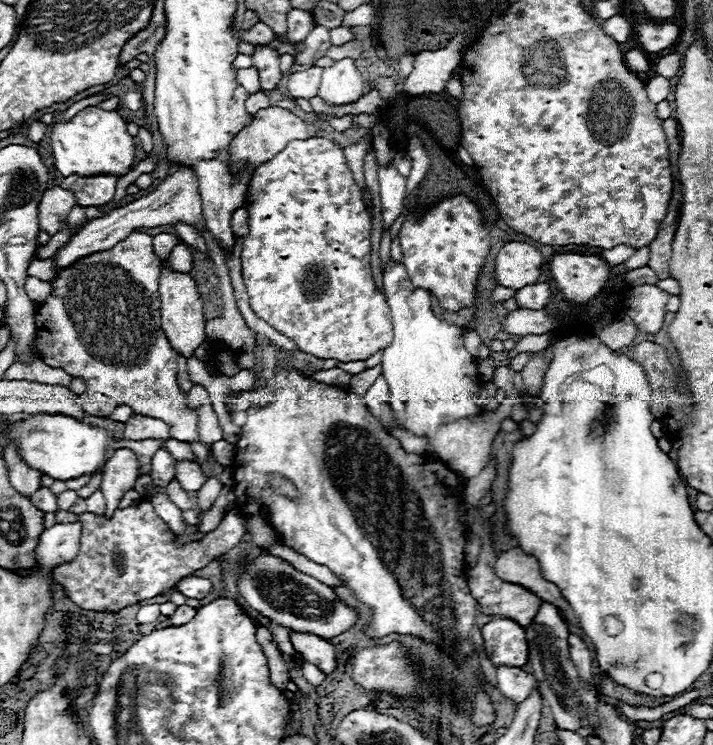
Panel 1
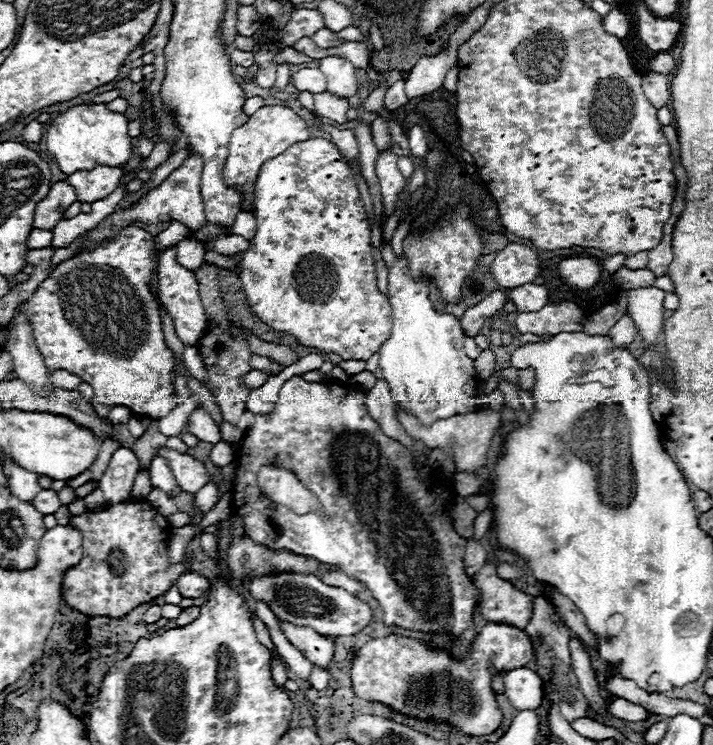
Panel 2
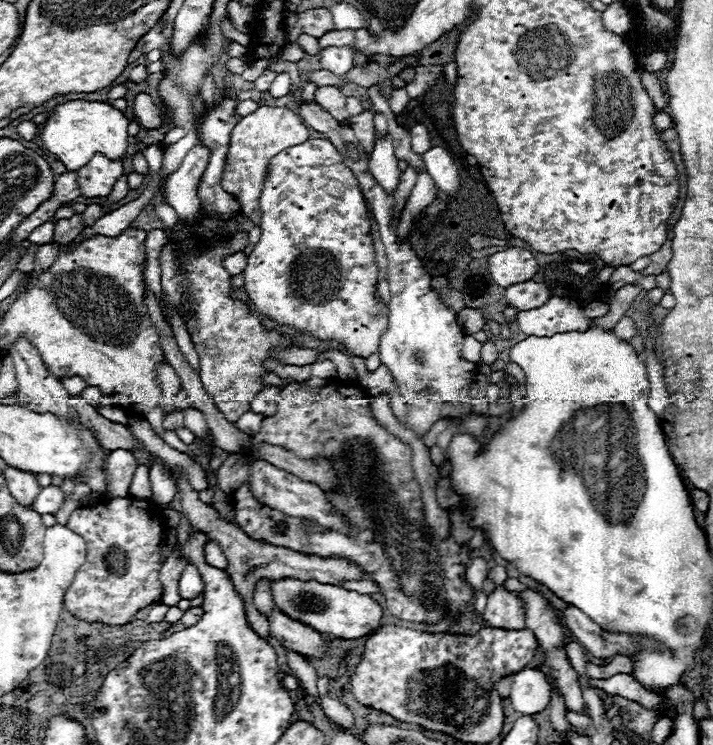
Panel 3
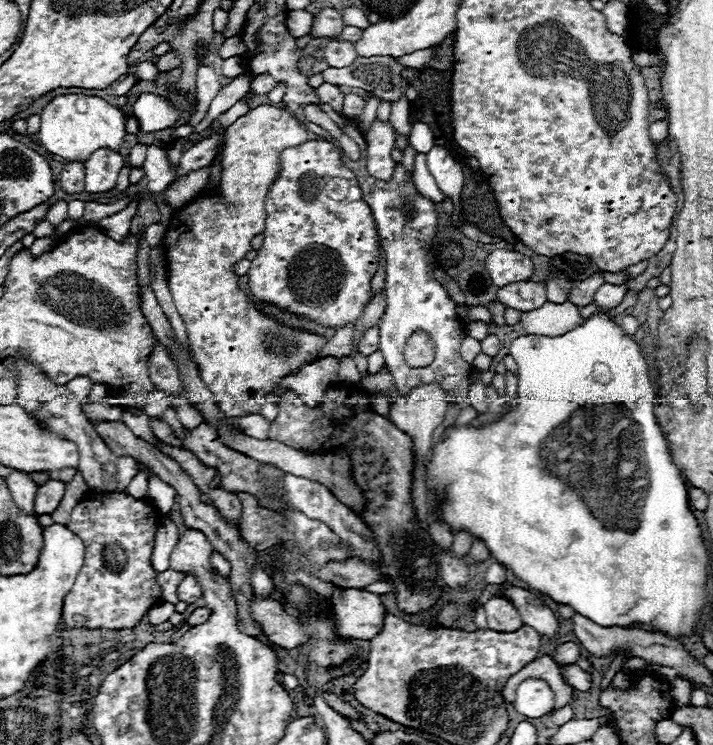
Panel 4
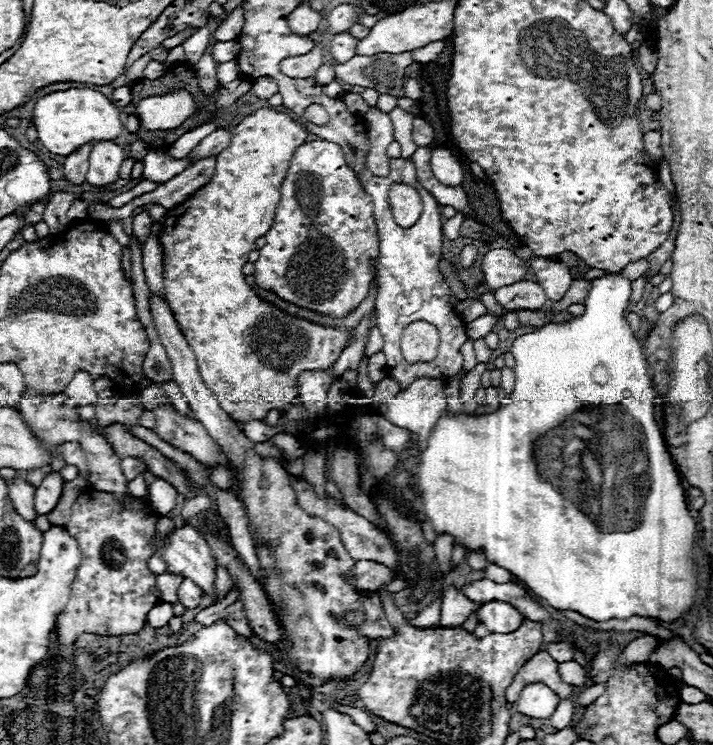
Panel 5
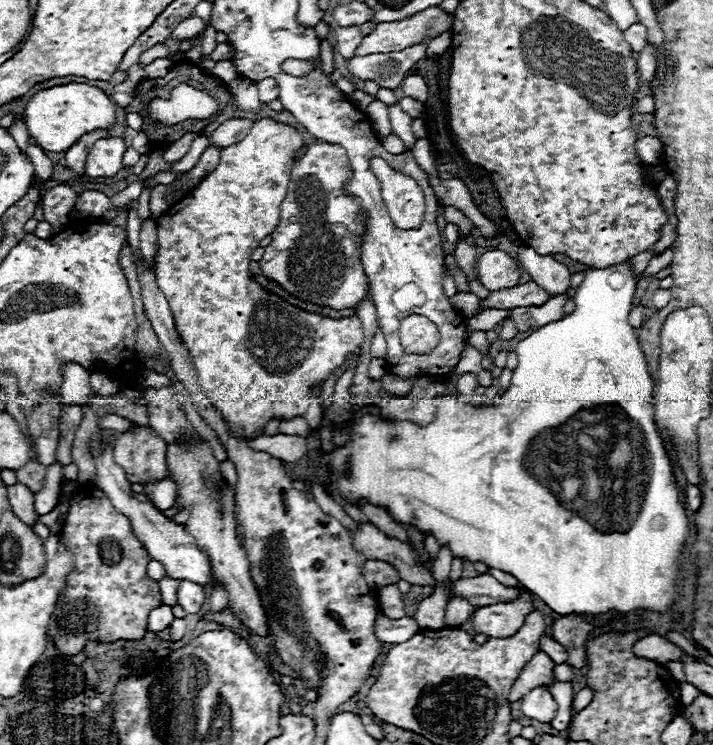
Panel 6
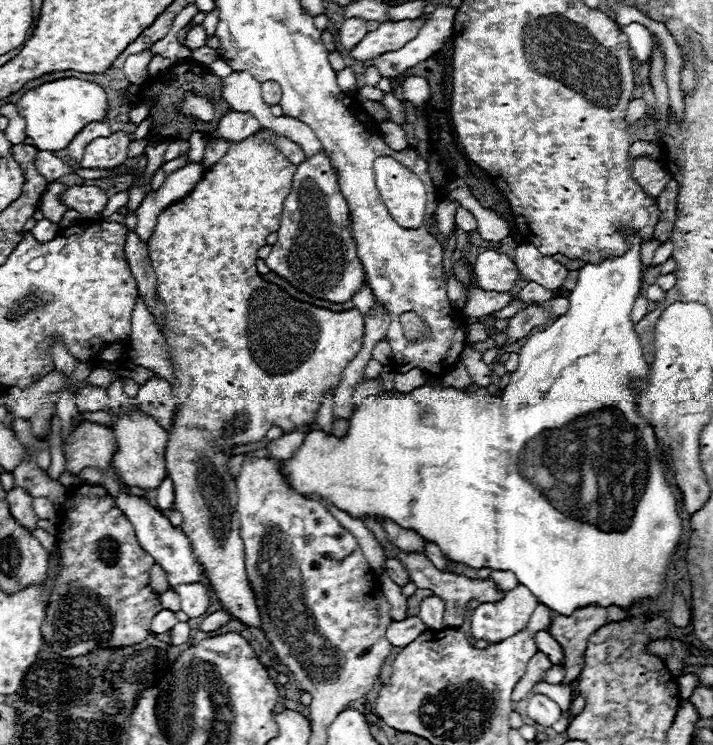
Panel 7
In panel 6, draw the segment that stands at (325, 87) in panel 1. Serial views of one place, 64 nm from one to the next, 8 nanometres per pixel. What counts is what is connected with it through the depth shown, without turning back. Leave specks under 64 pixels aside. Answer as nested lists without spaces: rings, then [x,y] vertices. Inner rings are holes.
[[[352,26],[352,28],[336,28],[334,30],[334,44],[336,44],[338,54],[344,60],[350,60],[354,56],[356,48],[360,46],[360,42],[362,42],[362,34],[360,34],[358,26]]]

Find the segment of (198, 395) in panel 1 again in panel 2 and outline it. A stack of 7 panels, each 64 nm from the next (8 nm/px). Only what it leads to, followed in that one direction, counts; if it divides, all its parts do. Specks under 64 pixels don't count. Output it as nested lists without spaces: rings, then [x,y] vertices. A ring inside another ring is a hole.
[[[188,400],[188,402],[184,402],[184,404],[180,404],[172,414],[168,414],[166,418],[160,418],[158,420],[158,430],[164,434],[164,436],[176,436],[178,432],[180,432],[180,428],[186,424],[186,420],[188,420],[188,416],[190,416],[190,412],[192,410],[196,410],[200,404],[196,402],[196,400]],[[138,416],[138,418],[128,420],[128,430],[134,438],[144,436],[148,432],[148,428],[150,428],[150,418],[146,418],[146,416]]]

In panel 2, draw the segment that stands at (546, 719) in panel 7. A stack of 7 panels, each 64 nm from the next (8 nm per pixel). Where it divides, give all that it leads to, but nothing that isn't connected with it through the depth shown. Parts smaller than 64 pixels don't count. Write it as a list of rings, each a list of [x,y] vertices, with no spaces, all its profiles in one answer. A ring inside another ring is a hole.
[[[516,668],[502,672],[504,680],[504,694],[508,700],[518,708],[538,708],[542,704],[544,692],[542,692],[542,680],[536,676],[534,670],[528,668]]]

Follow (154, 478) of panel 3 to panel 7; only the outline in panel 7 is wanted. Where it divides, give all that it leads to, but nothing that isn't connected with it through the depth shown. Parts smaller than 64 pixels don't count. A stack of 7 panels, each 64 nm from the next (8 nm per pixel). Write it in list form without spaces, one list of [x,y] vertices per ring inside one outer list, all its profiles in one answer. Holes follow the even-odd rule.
[[[166,478],[158,488],[156,488],[156,496],[154,496],[156,508],[158,510],[168,510],[174,504],[174,482],[170,478]]]

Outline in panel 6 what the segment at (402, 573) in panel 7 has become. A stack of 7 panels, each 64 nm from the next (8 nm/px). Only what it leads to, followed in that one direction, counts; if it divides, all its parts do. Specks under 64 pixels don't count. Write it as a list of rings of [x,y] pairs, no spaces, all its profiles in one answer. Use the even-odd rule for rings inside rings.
[[[366,560],[362,566],[362,572],[368,586],[374,590],[380,590],[382,586],[388,586],[388,584],[396,584],[400,580],[398,572],[390,564],[378,562],[378,560]]]

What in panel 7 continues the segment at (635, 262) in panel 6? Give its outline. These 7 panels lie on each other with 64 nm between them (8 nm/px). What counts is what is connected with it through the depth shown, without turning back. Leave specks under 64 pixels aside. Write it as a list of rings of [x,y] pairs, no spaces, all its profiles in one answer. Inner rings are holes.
[[[652,238],[650,242],[646,242],[646,244],[640,248],[640,262],[642,262],[642,266],[650,266],[652,256],[654,256],[654,252],[656,252],[658,246],[660,246],[660,244],[656,242],[656,238]]]

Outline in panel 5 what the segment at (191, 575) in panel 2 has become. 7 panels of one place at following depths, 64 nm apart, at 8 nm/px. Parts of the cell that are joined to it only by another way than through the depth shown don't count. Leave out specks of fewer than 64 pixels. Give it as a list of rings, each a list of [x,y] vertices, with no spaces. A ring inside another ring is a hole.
[[[184,578],[184,582],[178,588],[178,602],[184,604],[186,608],[196,608],[202,600],[202,590],[188,578]]]

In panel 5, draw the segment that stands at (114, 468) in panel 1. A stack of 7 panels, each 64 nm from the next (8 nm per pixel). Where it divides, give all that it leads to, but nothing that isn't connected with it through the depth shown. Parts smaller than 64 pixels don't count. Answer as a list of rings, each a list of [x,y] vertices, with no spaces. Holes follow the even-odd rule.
[[[122,458],[120,468],[122,468],[122,474],[126,476],[126,480],[134,480],[136,476],[146,472],[146,464],[138,458]]]

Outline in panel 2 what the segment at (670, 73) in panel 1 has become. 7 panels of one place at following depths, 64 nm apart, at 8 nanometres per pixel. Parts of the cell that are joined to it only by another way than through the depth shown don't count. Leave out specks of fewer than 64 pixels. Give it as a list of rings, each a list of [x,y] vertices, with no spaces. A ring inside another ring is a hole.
[[[660,52],[656,58],[650,60],[650,70],[652,72],[662,72],[662,74],[670,74],[676,68],[676,58],[672,54]]]

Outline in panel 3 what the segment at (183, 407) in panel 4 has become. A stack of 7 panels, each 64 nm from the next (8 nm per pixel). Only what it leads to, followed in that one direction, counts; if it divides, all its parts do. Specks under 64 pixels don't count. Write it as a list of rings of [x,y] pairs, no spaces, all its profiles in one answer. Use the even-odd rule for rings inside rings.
[[[188,408],[186,410],[186,428],[196,434],[196,436],[206,436],[208,432],[208,424],[206,424],[206,418],[200,410],[194,410],[194,408]]]

